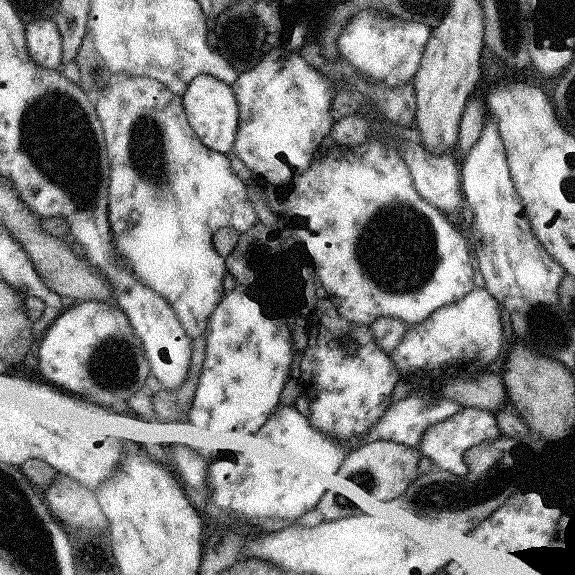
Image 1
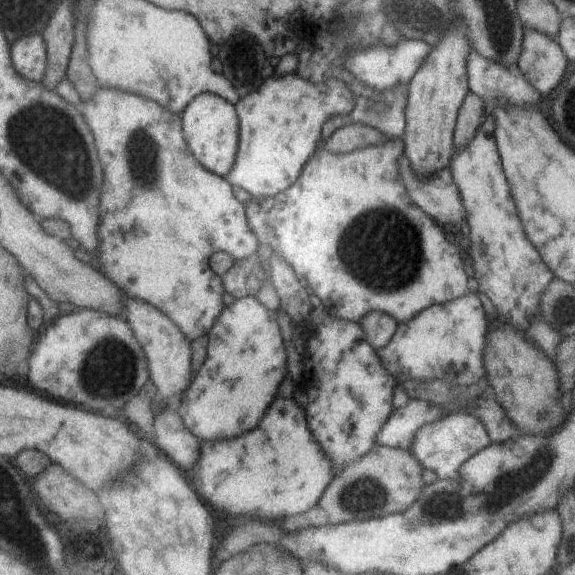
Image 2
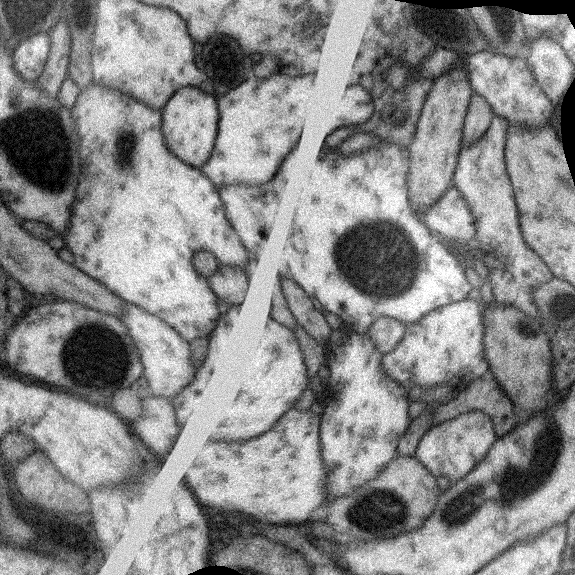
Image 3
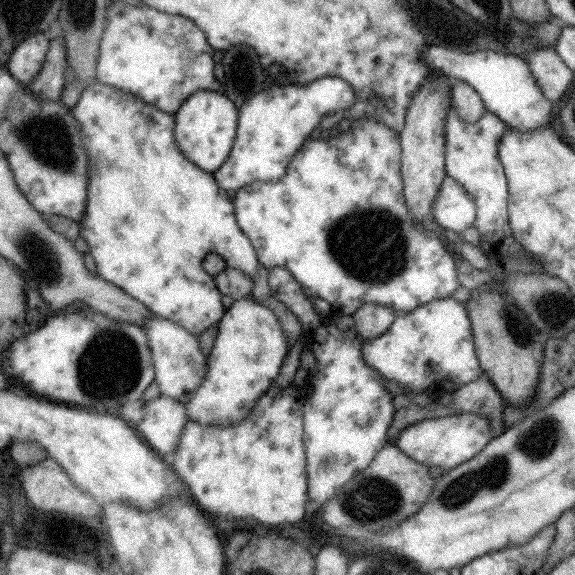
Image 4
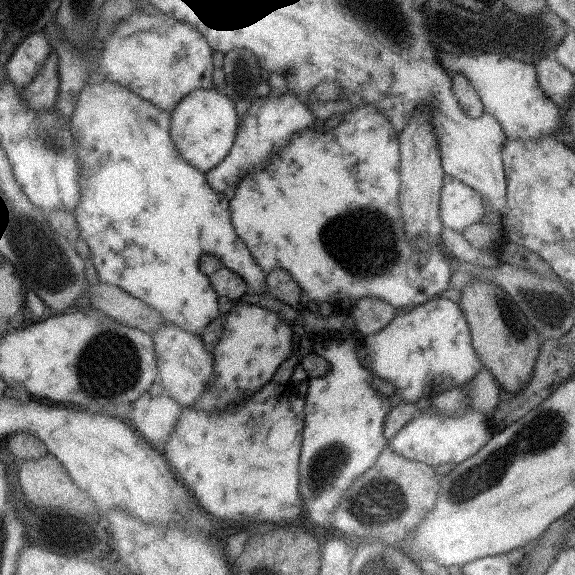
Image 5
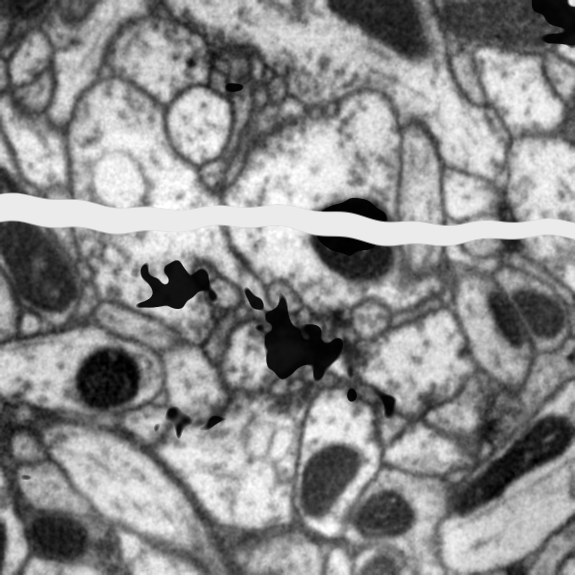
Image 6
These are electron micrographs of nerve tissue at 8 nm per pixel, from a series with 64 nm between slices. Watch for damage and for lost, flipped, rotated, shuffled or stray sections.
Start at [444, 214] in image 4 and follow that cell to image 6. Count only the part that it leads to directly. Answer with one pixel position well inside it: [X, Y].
[467, 195]

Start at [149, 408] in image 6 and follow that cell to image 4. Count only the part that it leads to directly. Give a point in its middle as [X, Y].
[164, 419]

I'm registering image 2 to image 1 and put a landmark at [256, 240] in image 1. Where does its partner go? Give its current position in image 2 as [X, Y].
[252, 259]

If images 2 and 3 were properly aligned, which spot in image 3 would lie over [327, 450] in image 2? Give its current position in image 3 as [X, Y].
[340, 463]

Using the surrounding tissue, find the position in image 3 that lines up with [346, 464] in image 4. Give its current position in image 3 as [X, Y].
[359, 478]

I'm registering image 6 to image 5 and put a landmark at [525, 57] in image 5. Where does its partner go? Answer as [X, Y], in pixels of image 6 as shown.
[525, 44]

